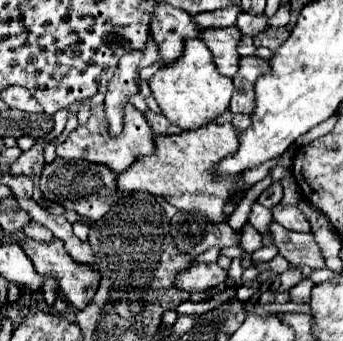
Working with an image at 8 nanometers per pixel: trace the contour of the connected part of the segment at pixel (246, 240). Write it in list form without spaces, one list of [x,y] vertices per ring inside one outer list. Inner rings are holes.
[[[246,222],[246,224],[244,224],[244,232],[242,232],[240,246],[242,246],[248,254],[256,252],[256,250],[262,246],[262,236],[258,234],[258,230],[256,230],[250,222]]]

